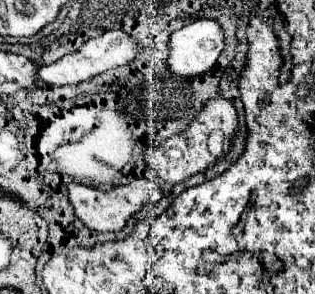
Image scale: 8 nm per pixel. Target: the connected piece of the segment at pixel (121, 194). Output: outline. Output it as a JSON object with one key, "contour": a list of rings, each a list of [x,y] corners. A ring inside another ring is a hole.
{"contour":[[[140,177],[140,179],[134,179],[132,183],[128,183],[126,187],[114,187],[110,191],[92,189],[86,185],[72,183],[68,187],[68,197],[74,207],[74,213],[78,215],[78,219],[82,219],[82,223],[86,227],[90,227],[94,231],[122,231],[130,217],[134,217],[146,205],[156,205],[164,197],[164,191],[162,191],[162,187],[152,183],[150,179]]]}

